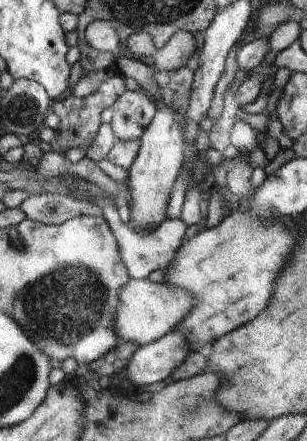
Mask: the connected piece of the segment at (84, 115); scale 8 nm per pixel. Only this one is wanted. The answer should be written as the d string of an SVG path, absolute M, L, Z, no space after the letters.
M112 72L108 79L98 87L96 93L86 97L74 97L70 94L63 100L51 102L51 112L58 115L60 127L58 127L58 139L52 142L54 152L65 152L72 147L87 147L102 135L102 115L106 115L106 107L112 107L114 102L126 91L124 77L119 72Z

